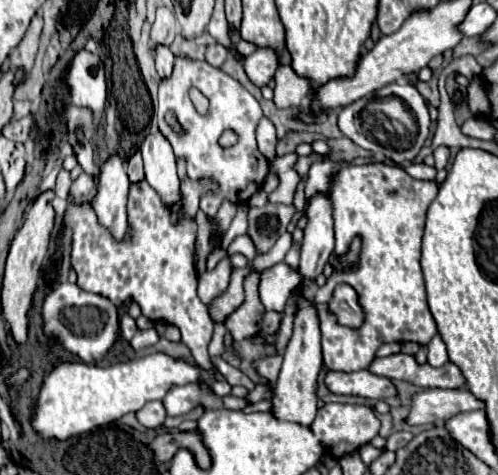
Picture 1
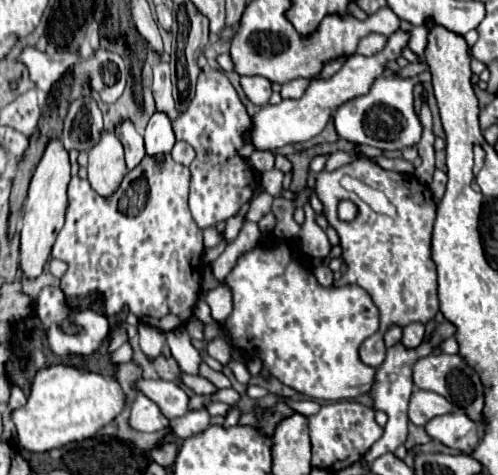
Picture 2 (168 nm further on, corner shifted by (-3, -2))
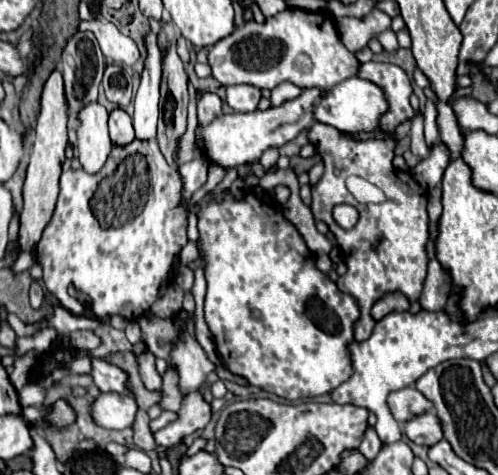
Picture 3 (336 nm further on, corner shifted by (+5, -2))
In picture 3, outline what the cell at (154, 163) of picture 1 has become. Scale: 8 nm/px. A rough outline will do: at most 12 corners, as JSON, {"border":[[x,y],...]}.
{"border":[[144,35],[146,61],[134,97],[138,139],[156,137],[164,51]]}

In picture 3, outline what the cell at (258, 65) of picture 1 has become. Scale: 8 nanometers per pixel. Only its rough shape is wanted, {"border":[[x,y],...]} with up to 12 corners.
{"border":[[254,85],[226,87],[226,103],[236,113],[250,113],[260,101]]}

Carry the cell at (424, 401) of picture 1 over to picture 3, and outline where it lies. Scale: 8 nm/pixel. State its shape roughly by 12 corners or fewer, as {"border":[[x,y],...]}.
{"border":[[416,387],[388,395],[388,407],[398,423],[426,411],[432,403]]}

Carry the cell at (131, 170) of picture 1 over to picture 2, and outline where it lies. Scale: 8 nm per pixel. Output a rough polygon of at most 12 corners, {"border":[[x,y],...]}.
{"border":[[130,121],[118,127],[126,167],[144,159],[144,139]]}

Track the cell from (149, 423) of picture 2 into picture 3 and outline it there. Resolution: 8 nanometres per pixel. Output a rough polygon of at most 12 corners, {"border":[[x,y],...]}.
{"border":[[100,393],[90,411],[104,429],[132,427],[138,405],[128,395]]}

